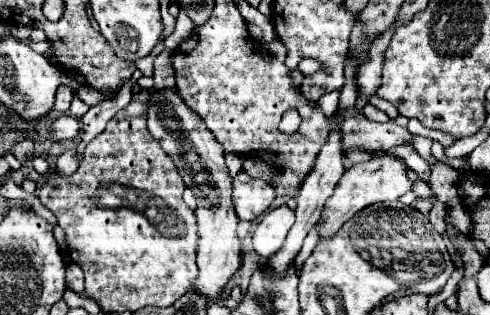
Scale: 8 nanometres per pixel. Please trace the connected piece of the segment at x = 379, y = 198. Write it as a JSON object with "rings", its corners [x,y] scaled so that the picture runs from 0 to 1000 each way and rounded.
{"rings":[[[773,492],[765,505],[753,505],[753,511],[741,511],[741,517],[729,517],[720,530],[712,530],[692,587],[684,594],[684,613],[680,625],[663,644],[663,663],[659,663],[659,714],[651,727],[651,746],[655,752],[676,752],[684,746],[696,714],[704,702],[712,702],[729,670],[737,670],[741,657],[749,651],[761,651],[761,644],[790,644],[790,638],[810,638],[814,625],[822,625],[835,600],[843,594],[843,575],[835,568],[835,537],[831,537],[831,517],[818,505],[818,498],[806,498],[806,492]]]}

